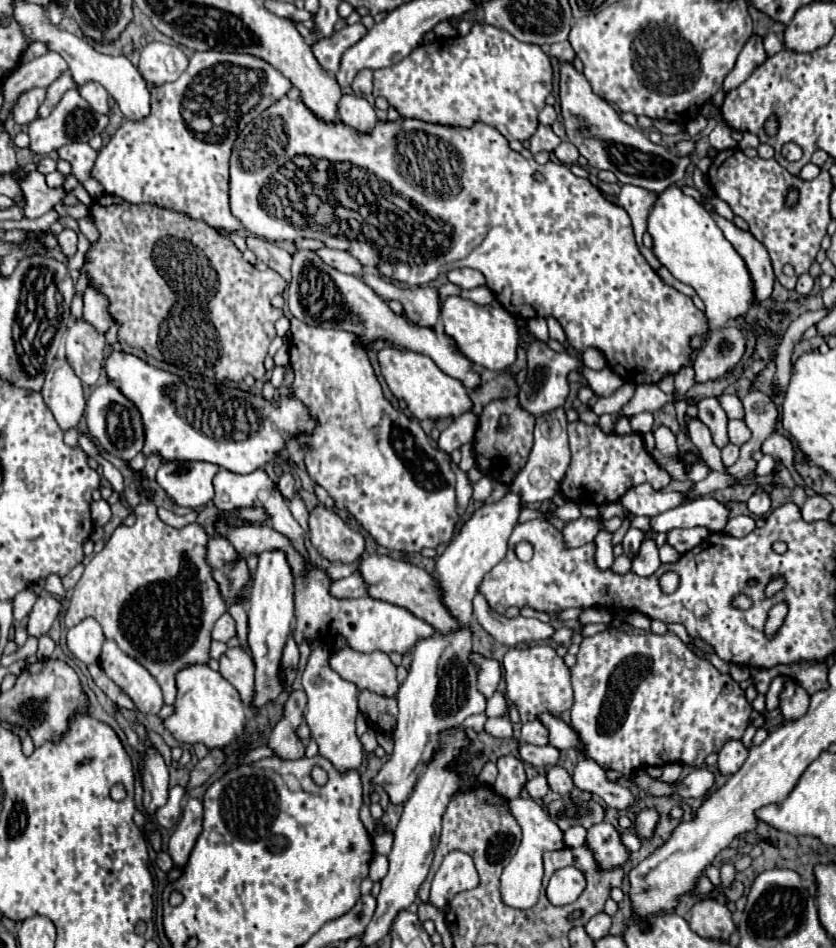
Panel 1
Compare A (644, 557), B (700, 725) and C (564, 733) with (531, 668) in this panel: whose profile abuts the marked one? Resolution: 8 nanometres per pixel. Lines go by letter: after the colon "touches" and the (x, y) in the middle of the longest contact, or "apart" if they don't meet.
A: apart
B: touches (571, 689)
C: touches (548, 712)

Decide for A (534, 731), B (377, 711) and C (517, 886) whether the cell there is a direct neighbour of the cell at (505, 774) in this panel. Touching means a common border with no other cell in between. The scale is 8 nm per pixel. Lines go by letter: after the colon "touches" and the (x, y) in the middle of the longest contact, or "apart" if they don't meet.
A: apart
B: apart
C: touches (514, 798)

